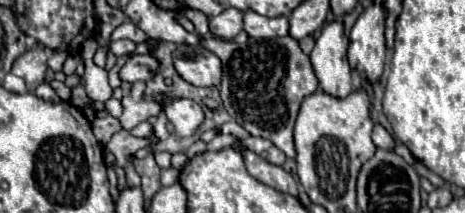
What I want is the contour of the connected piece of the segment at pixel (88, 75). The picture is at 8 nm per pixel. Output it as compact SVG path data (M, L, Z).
M90 38L90 40L86 40L86 44L82 46L82 52L80 52L80 56L84 58L84 90L90 100L90 104L84 108L84 112L88 116L92 116L94 102L106 102L112 98L112 88L108 84L106 70L94 64L96 50L98 50L98 44L94 38Z

